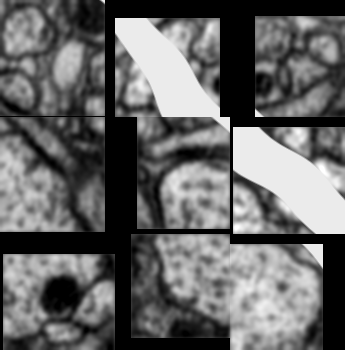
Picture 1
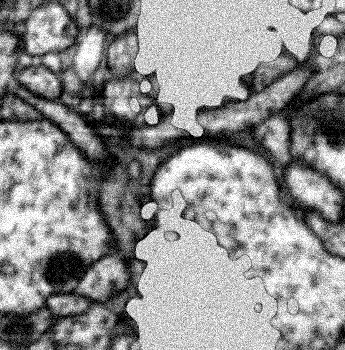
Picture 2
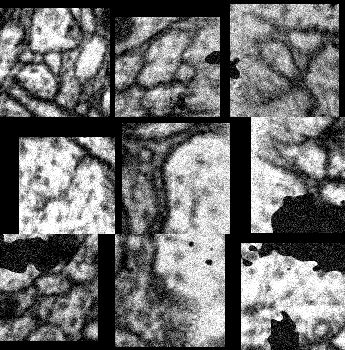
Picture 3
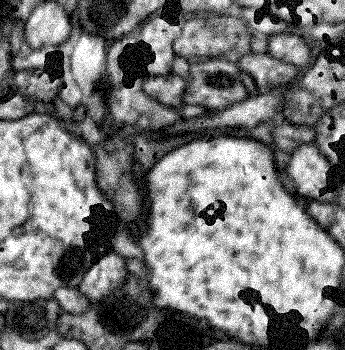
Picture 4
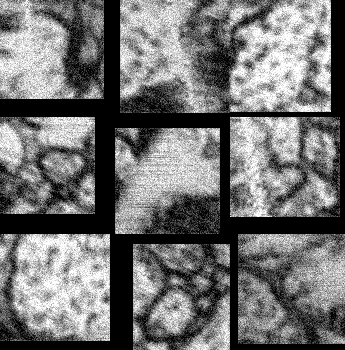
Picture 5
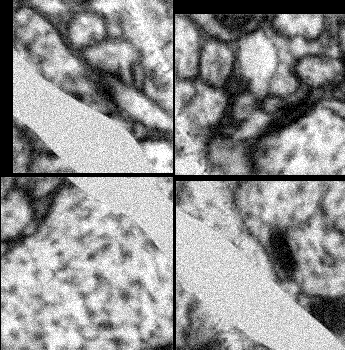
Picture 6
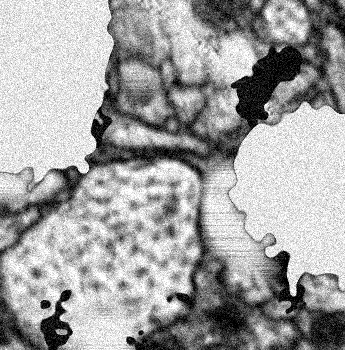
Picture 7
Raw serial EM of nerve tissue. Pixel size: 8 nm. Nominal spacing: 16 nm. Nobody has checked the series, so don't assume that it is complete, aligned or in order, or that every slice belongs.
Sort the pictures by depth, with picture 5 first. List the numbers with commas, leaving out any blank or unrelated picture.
5, 4, 6, 7, 1, 2, 3

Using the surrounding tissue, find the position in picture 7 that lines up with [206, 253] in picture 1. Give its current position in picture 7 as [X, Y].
[141, 264]

